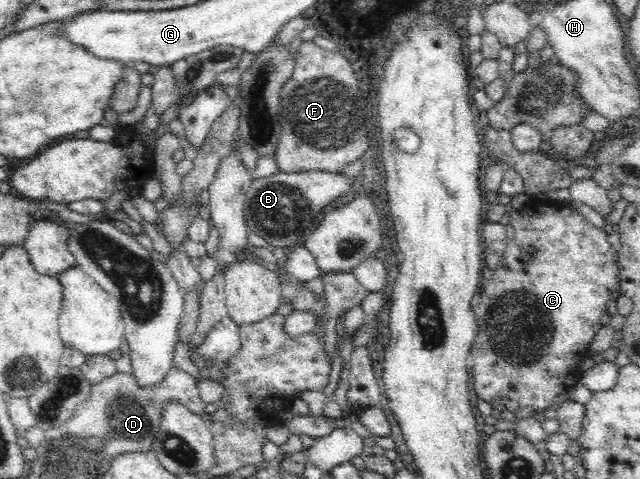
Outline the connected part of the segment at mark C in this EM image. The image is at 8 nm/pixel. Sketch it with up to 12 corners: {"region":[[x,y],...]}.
{"region":[[511,212],[471,305],[473,391],[543,415],[622,295],[607,234]]}

